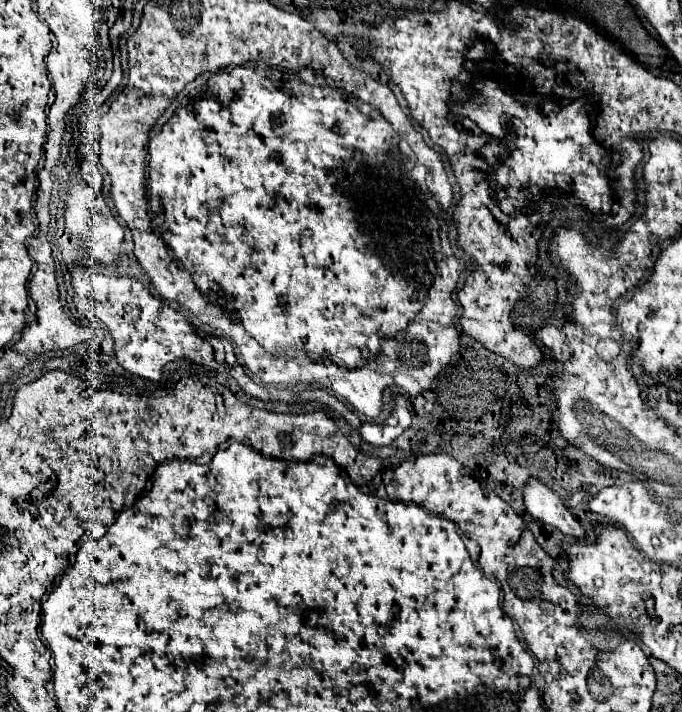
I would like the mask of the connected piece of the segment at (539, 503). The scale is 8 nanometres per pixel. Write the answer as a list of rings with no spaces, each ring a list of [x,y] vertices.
[[[528,479],[522,495],[524,495],[524,507],[534,519],[540,519],[552,525],[566,535],[584,537],[584,529],[566,509],[562,499],[550,487],[546,487],[540,479]]]

